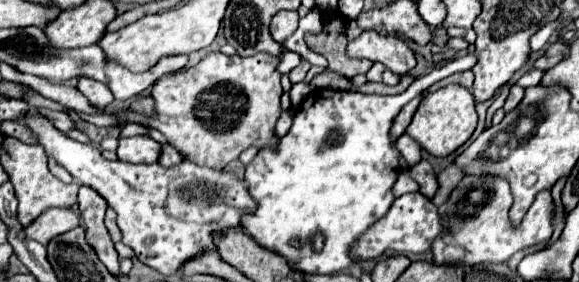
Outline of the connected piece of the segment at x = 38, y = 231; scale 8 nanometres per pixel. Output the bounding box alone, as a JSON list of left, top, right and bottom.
[25,208,79,246]

